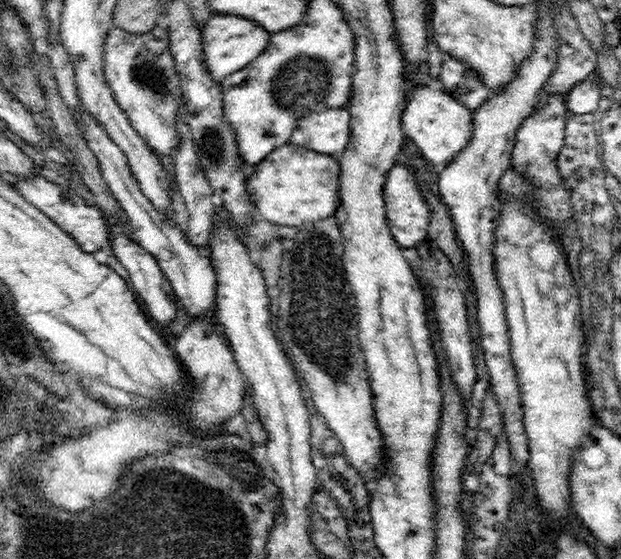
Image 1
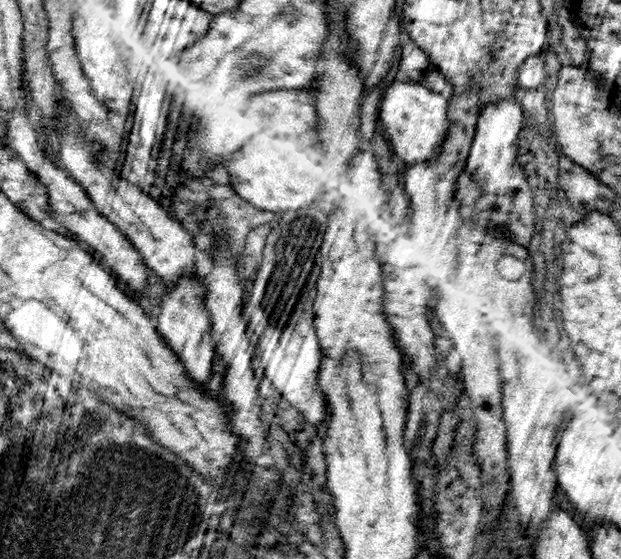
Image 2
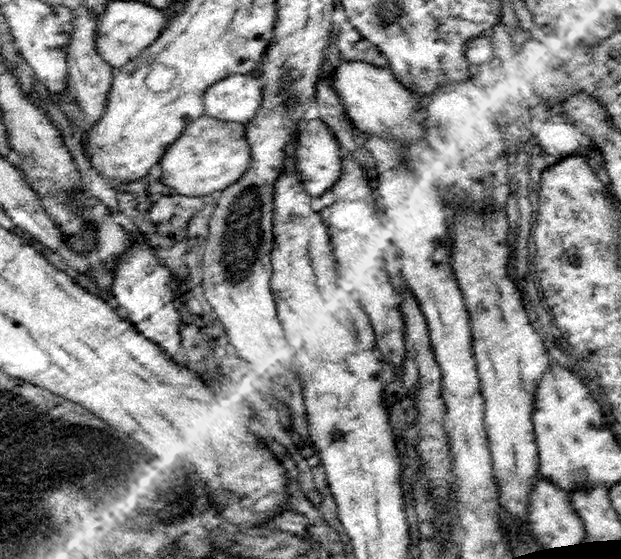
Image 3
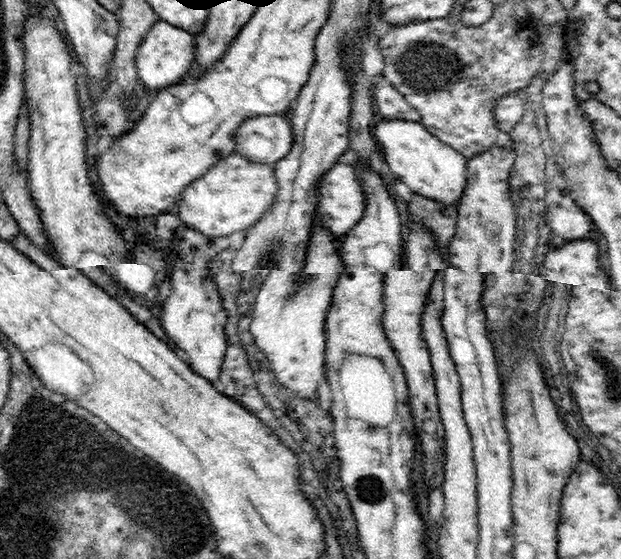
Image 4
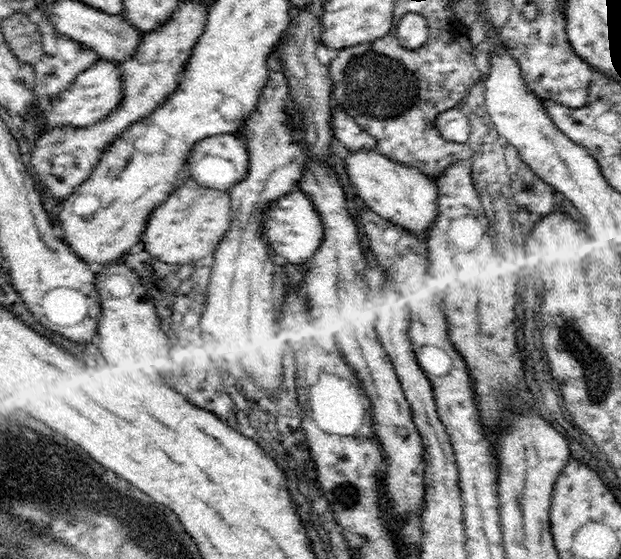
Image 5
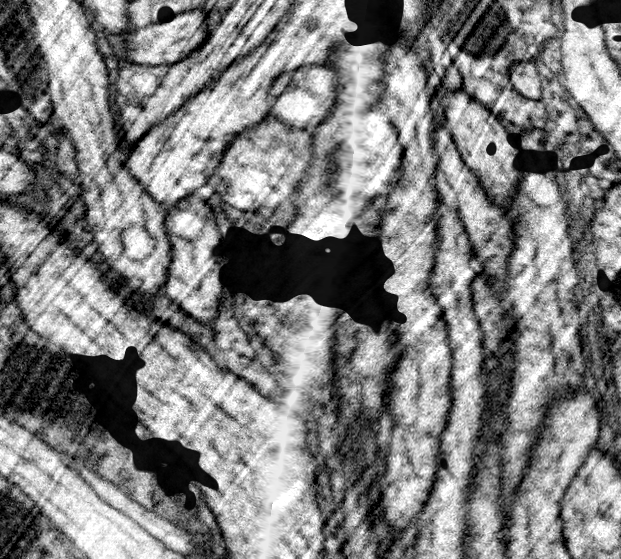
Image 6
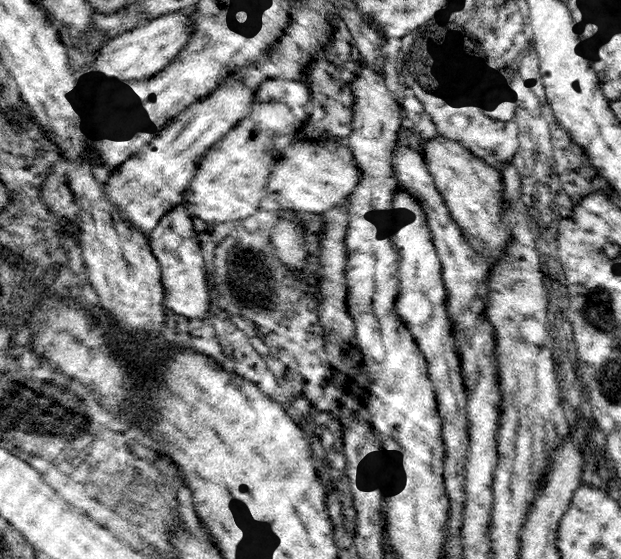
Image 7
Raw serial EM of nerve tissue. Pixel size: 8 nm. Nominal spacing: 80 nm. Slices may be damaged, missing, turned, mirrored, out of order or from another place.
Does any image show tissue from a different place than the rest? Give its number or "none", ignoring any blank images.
none

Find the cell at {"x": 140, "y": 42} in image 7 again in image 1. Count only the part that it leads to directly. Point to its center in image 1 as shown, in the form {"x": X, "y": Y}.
{"x": 232, "y": 44}

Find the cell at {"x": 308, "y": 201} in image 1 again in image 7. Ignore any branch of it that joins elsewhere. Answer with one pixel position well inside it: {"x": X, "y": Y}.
{"x": 234, "y": 177}

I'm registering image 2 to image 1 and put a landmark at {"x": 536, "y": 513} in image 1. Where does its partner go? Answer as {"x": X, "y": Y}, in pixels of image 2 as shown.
{"x": 508, "y": 475}

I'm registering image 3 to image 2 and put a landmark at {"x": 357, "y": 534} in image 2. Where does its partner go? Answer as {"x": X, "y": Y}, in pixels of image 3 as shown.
{"x": 344, "y": 486}

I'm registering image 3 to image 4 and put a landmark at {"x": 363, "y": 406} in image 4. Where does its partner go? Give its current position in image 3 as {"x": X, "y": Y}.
{"x": 327, "y": 354}

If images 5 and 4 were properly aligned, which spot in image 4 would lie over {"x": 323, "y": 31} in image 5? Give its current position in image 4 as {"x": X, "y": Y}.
{"x": 375, "y": 15}

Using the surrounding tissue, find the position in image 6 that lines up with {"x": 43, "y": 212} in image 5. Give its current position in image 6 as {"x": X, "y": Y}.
{"x": 122, "y": 141}

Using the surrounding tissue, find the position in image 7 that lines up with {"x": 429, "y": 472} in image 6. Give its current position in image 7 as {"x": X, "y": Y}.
{"x": 433, "y": 496}

